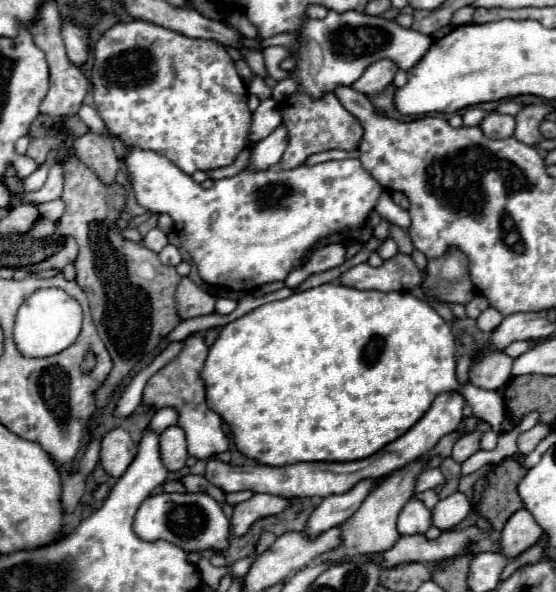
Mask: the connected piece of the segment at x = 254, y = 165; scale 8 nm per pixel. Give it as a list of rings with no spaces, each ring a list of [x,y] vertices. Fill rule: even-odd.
[[[277,126],[267,138],[259,140],[251,150],[251,166],[249,170],[267,170],[277,164],[287,148],[287,128]]]

